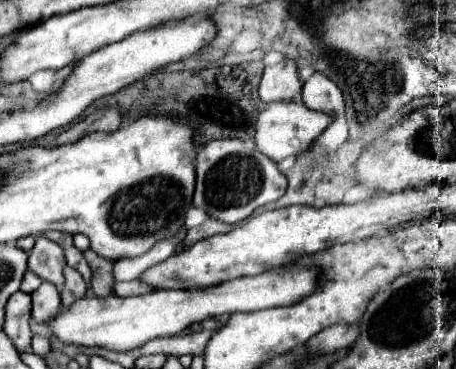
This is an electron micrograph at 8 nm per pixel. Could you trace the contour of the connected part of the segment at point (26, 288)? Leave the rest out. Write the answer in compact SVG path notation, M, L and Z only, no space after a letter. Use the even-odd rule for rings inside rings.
M28 271L24 275L24 279L22 279L22 291L32 293L32 291L36 291L40 287L40 283L42 283L42 279L38 275L32 275L32 271Z

